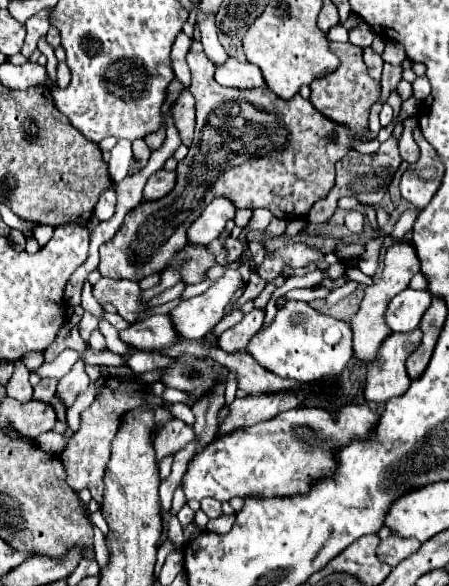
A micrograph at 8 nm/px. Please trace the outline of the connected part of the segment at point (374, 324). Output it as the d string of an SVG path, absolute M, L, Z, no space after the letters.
M396 241L388 247L386 255L384 255L384 271L382 271L382 279L378 283L374 283L372 287L366 287L366 295L360 303L358 313L352 317L350 327L354 333L354 359L360 365L366 365L370 361L374 361L378 357L378 349L382 345L382 341L392 333L392 329L388 327L384 313L386 307L390 303L390 299L394 299L400 291L404 291L410 283L410 279L420 271L418 267L418 255L414 255L414 247L410 247L410 243L402 243Z

